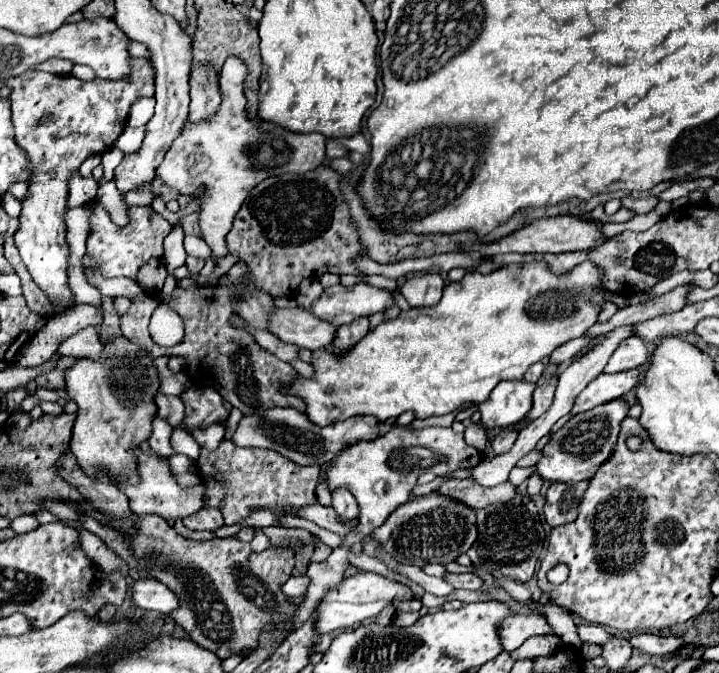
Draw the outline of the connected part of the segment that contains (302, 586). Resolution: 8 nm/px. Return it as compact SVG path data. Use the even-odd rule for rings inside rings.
M307 575L291 577L291 579L283 585L283 593L285 593L287 597L299 597L299 595L305 595L309 581L311 581L311 579L309 579Z

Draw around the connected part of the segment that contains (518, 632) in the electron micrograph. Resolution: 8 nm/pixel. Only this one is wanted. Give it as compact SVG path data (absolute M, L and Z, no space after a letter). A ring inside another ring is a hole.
M511 611L511 615L499 627L501 645L503 645L503 651L507 653L515 651L517 647L521 647L523 641L535 635L555 635L553 627L539 613Z

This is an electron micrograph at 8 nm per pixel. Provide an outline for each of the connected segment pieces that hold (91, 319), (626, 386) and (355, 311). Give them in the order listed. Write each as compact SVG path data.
M77 305L69 313L63 313L61 317L51 317L47 325L21 347L17 363L21 367L39 367L55 355L57 345L63 339L71 337L73 333L89 325L99 327L101 323L103 323L103 309L93 305Z
M631 369L631 371L621 371L621 373L601 373L595 381L591 381L577 397L575 407L573 407L573 415L577 413L585 413L601 403L609 403L613 399L619 399L623 393L627 393L629 389L633 389L639 383L639 371Z
M357 283L351 287L333 285L323 291L323 295L313 301L309 311L323 321L339 327L359 319L363 315L373 315L385 311L395 303L393 295L383 289L375 289L367 283Z

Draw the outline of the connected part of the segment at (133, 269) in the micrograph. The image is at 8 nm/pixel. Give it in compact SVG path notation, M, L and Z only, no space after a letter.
M95 203L91 215L91 237L87 239L87 253L101 261L99 273L103 273L105 277L125 275L135 279L143 263L147 263L151 257L163 257L163 239L171 229L171 223L167 223L159 213L151 211L151 207L129 207L129 225L115 227L109 221L107 211L99 203Z

